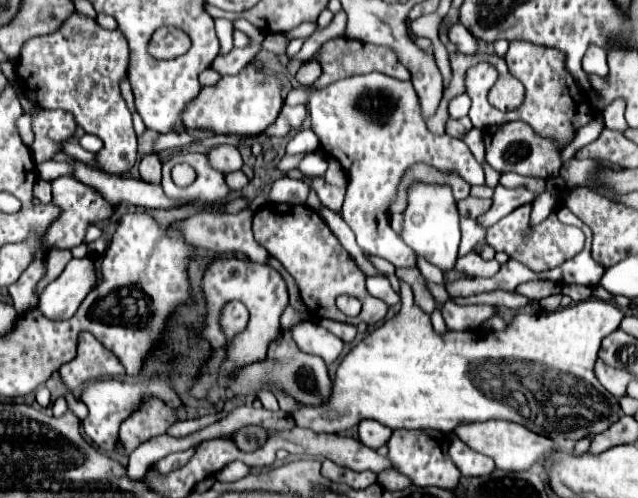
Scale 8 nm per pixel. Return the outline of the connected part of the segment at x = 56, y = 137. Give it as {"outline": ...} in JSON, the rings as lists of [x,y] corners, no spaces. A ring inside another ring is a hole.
{"outline":[[[39,111],[33,113],[31,121],[35,133],[31,155],[37,165],[49,161],[59,151],[57,143],[69,139],[75,131],[75,121],[65,111]]]}

